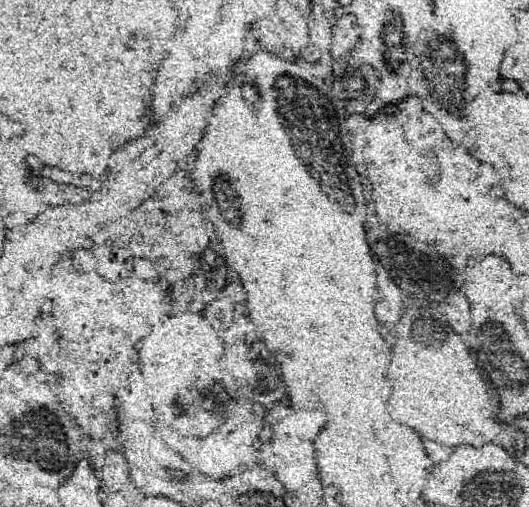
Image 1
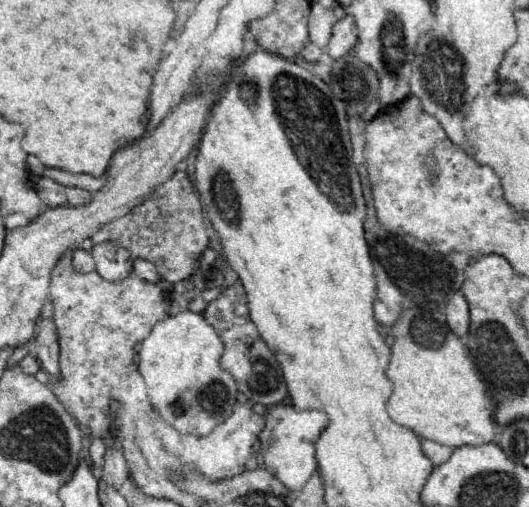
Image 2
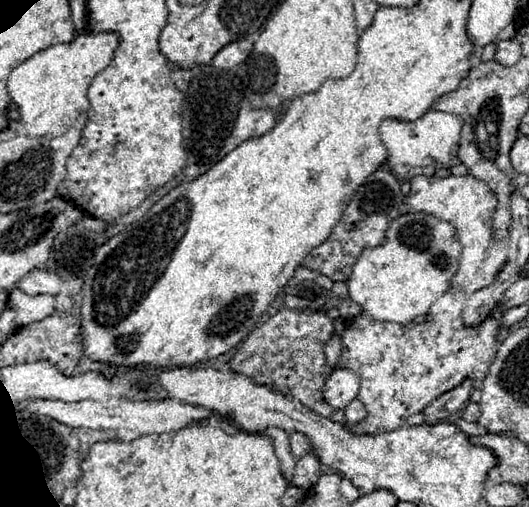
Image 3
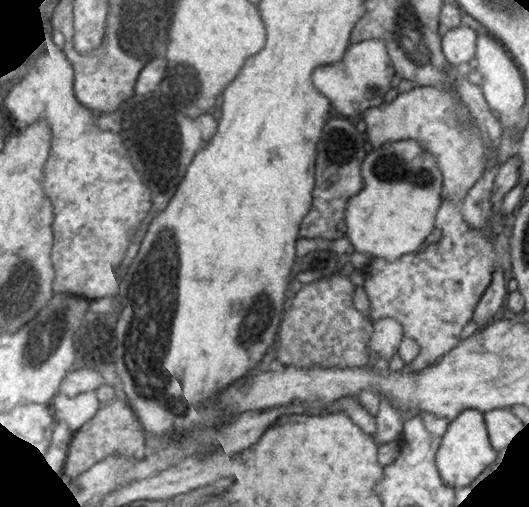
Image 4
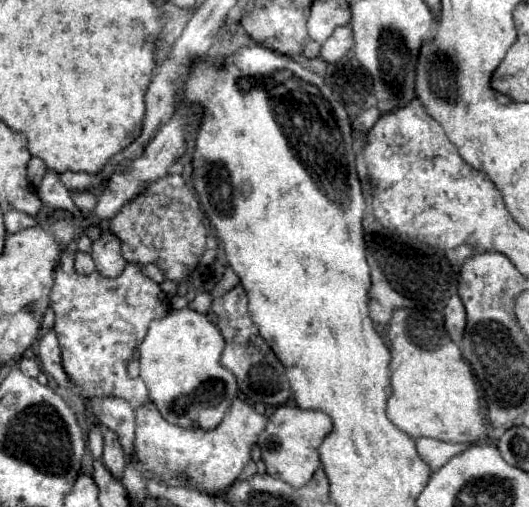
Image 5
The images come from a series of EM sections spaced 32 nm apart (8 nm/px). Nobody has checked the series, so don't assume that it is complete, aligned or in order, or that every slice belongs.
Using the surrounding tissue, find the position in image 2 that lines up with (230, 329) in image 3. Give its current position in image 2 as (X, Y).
(213, 189)

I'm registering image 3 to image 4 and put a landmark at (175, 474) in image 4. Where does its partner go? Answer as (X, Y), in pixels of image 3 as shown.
(92, 406)

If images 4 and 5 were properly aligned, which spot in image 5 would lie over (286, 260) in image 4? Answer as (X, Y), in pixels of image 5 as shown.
(235, 257)

